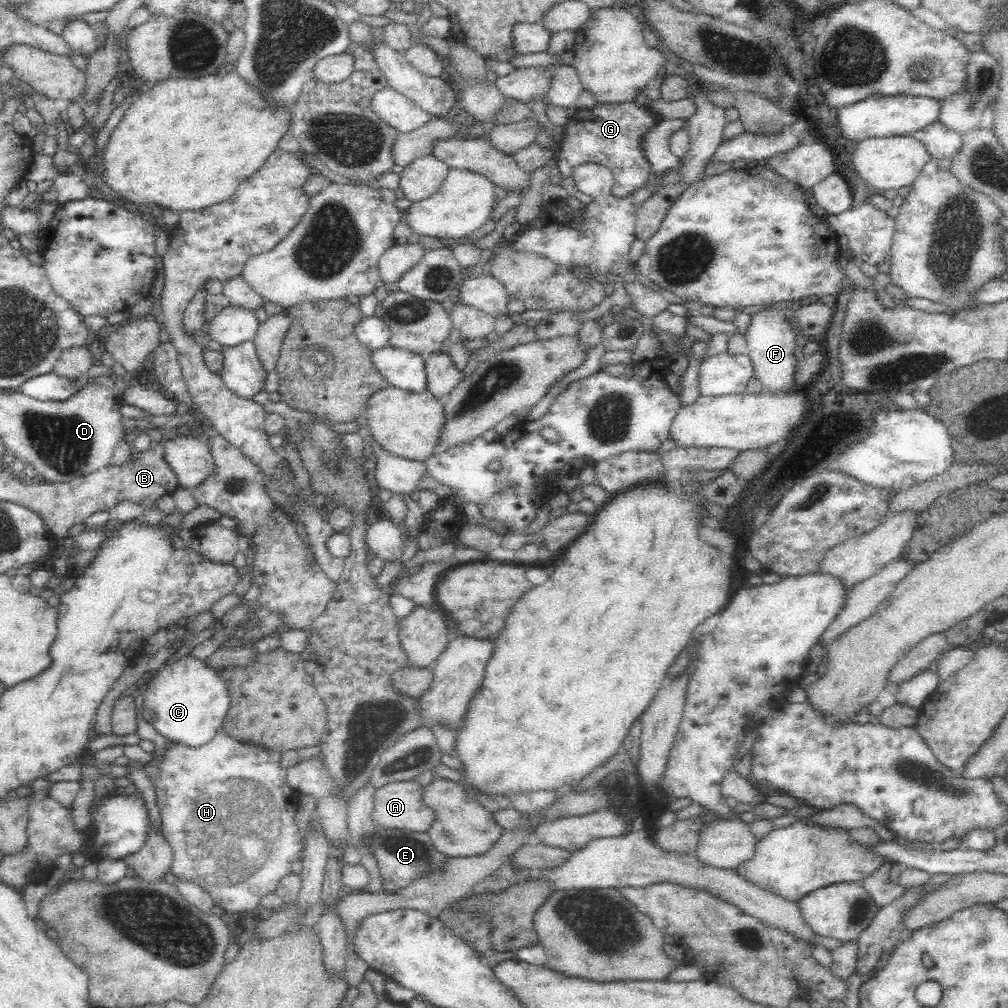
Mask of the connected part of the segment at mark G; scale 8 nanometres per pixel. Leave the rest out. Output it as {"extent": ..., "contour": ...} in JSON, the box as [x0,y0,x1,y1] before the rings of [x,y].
{"extent":[557,103,658,206],"contour":[[[630,103],[601,104],[594,108],[584,108],[570,117],[564,126],[562,141],[559,144],[557,157],[557,168],[561,172],[560,186],[568,191],[570,197],[577,199],[584,206],[591,204],[593,199],[587,194],[580,192],[575,185],[573,172],[577,166],[586,163],[604,165],[612,171],[613,196],[626,198],[635,190],[638,190],[652,174],[652,169],[642,151],[642,138],[648,134],[658,121],[648,106],[644,108]]]}

